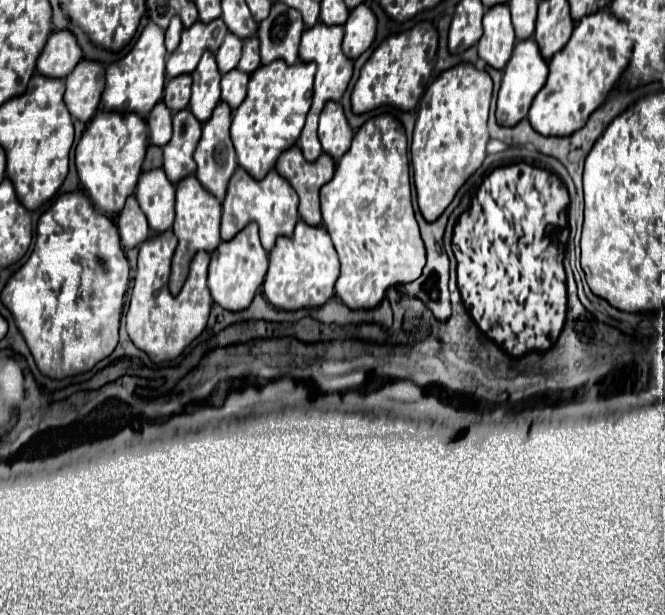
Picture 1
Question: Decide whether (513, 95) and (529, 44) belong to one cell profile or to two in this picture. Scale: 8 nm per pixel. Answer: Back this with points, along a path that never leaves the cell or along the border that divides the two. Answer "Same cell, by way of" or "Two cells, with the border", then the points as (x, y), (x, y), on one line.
Same cell, by way of (523, 69)

